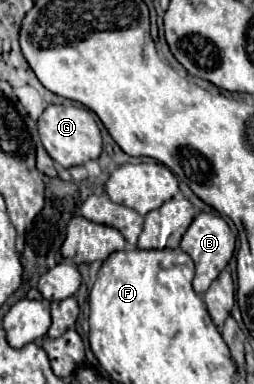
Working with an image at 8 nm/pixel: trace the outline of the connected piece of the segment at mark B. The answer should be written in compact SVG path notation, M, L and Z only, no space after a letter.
M198 213L192 221L192 225L188 227L188 231L184 233L182 241L180 241L180 249L186 251L194 263L196 263L196 277L194 277L194 289L196 293L204 293L210 283L218 277L218 273L228 265L232 253L236 247L236 239L228 227L228 223L216 215L216 213Z

